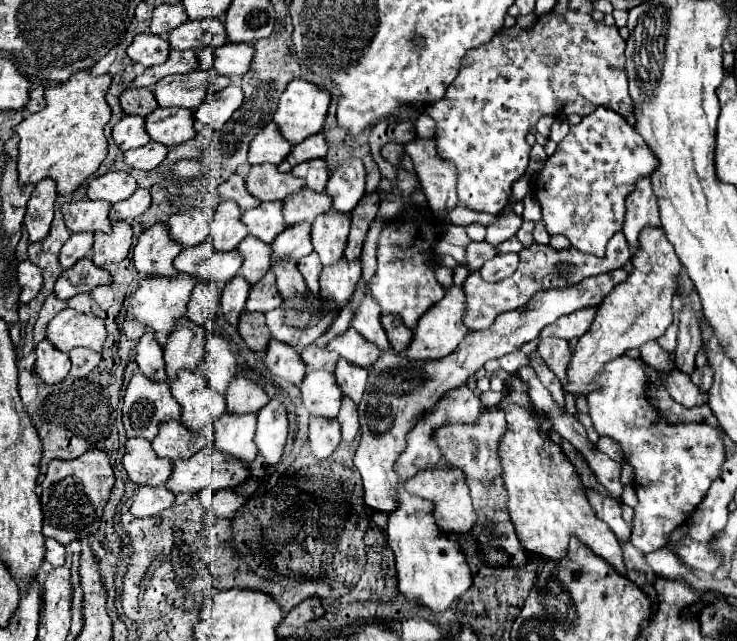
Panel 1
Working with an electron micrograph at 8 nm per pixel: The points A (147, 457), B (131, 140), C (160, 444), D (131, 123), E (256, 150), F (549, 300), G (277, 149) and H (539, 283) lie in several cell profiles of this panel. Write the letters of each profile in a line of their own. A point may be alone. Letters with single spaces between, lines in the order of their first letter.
A
B D
C
E G
F
H

